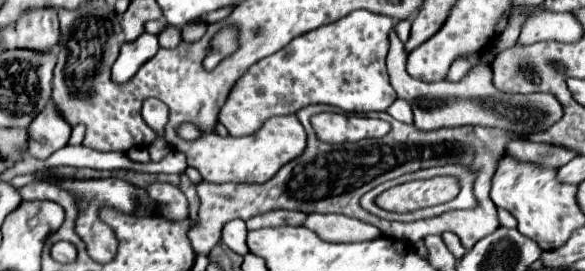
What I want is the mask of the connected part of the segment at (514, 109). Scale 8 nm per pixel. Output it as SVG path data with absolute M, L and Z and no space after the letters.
M395 29L389 33L389 53L387 53L387 73L391 77L391 87L395 89L397 97L407 99L413 105L415 125L419 129L439 129L443 125L483 125L483 127L499 127L517 137L527 137L531 133L539 133L553 125L561 117L561 107L553 95L547 93L531 93L531 95L507 95L493 87L491 77L493 71L489 65L475 67L469 71L459 83L439 81L439 83L423 83L413 79L405 71L407 51L399 41Z

